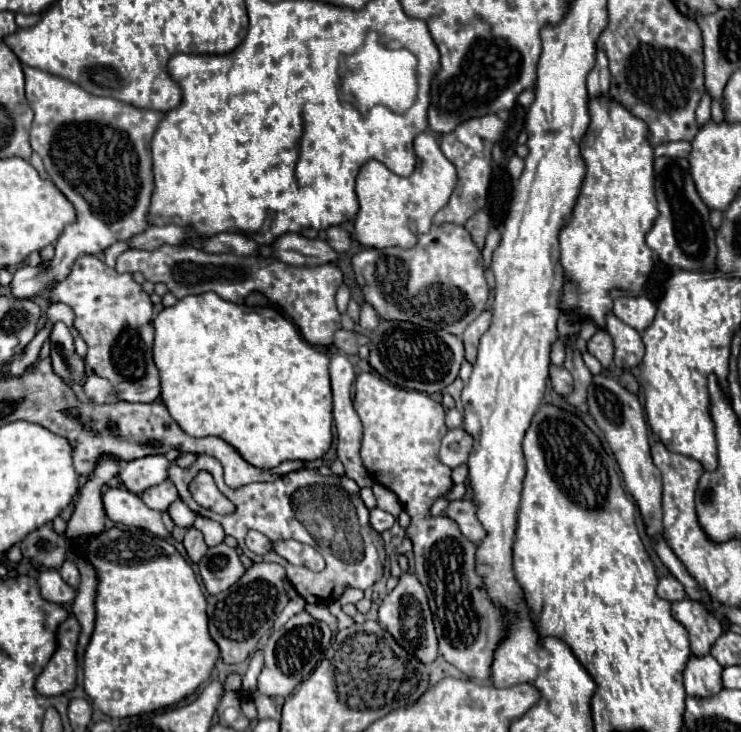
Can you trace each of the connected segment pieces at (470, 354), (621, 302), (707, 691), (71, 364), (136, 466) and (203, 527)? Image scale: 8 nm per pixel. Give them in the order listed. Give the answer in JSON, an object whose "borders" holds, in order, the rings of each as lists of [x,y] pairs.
{"borders":[[[[483,311],[463,333],[463,345],[465,345],[465,359],[469,363],[475,363],[475,357],[477,357],[477,347],[479,347],[479,339],[481,335],[489,329],[489,323],[491,323],[491,313],[489,311]]],[[[613,291],[613,299],[615,299],[615,305],[613,305],[613,313],[623,321],[627,323],[629,327],[633,327],[635,331],[643,333],[649,323],[653,323],[653,317],[655,317],[655,305],[645,297],[629,297],[621,291]]],[[[691,657],[685,669],[685,689],[691,697],[713,697],[723,689],[723,667],[711,657]]],[[[55,323],[51,331],[51,361],[57,375],[65,379],[65,383],[85,381],[85,363],[75,353],[73,337],[65,323]]],[[[149,455],[149,457],[125,463],[119,471],[119,477],[129,491],[139,495],[149,487],[163,483],[167,479],[169,467],[171,463],[165,455]]],[[[197,517],[195,527],[205,535],[205,543],[207,543],[209,547],[219,545],[219,543],[223,543],[223,539],[225,539],[225,531],[223,531],[223,527],[221,527],[217,521],[211,521],[211,519],[207,519],[207,517]]]]}

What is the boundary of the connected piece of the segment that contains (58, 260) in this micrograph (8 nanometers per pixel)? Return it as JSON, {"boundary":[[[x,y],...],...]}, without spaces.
{"boundary":[[[23,65],[25,73],[25,95],[29,107],[35,113],[31,125],[31,149],[41,155],[45,163],[45,171],[49,173],[51,181],[59,187],[59,191],[75,205],[77,223],[69,225],[55,245],[55,257],[47,265],[23,265],[17,269],[11,281],[11,295],[15,299],[31,299],[45,295],[53,289],[55,283],[63,281],[73,267],[73,261],[81,255],[99,255],[115,241],[127,241],[139,233],[143,233],[147,223],[147,211],[153,193],[153,161],[151,161],[151,139],[163,121],[161,111],[139,109],[127,103],[121,103],[111,97],[97,97],[87,93],[77,83],[51,75],[47,71]]]}

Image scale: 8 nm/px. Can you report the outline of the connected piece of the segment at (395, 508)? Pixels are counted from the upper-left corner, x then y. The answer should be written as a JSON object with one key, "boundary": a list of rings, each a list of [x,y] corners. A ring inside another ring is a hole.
{"boundary":[[[375,483],[375,485],[373,485],[373,493],[375,493],[375,497],[377,497],[377,507],[379,507],[379,509],[391,513],[393,517],[397,517],[397,515],[403,511],[403,507],[401,507],[401,503],[397,501],[395,493],[389,491],[387,487]]]}

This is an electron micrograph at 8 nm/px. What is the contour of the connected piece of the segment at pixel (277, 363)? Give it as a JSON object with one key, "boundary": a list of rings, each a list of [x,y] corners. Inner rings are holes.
{"boundary":[[[209,291],[187,295],[177,305],[163,309],[153,325],[153,359],[161,375],[161,399],[185,433],[221,437],[259,469],[273,469],[283,461],[315,461],[329,451],[333,443],[329,357],[309,345],[277,309],[245,309],[245,305],[229,303]]]}

